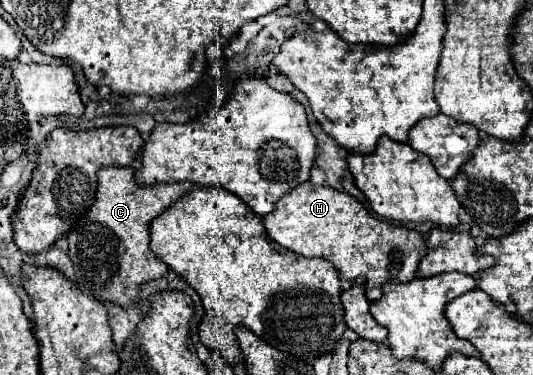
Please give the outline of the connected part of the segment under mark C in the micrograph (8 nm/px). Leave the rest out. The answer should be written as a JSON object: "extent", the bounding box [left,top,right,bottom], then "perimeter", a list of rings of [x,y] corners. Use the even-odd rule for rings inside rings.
{"extent":[68,167,194,309],"perimeter":[[[104,167],[98,171],[98,193],[96,203],[92,209],[78,221],[78,225],[68,233],[68,257],[74,263],[76,271],[76,285],[92,293],[98,301],[110,301],[114,305],[120,305],[124,309],[134,307],[140,301],[140,285],[148,283],[152,279],[160,279],[168,273],[168,267],[150,251],[150,221],[162,215],[168,207],[172,207],[178,197],[188,195],[194,189],[192,183],[170,183],[170,185],[156,185],[150,189],[142,189],[134,181],[134,169],[132,167]]]}

